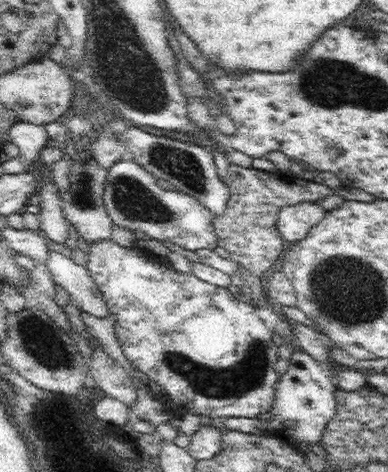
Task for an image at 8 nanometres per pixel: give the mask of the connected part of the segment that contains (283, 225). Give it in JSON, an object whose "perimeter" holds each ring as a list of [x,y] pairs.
{"perimeter":[[[304,202],[282,209],[276,221],[282,243],[292,245],[303,240],[310,233],[310,229],[318,225],[326,214],[327,211],[314,202]]]}

